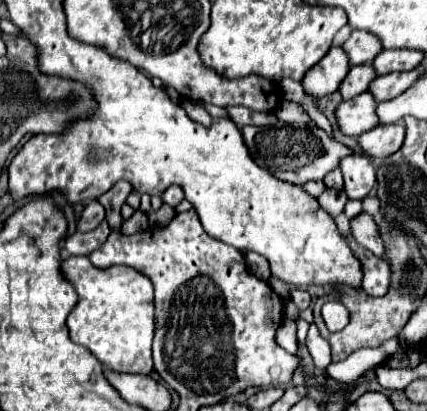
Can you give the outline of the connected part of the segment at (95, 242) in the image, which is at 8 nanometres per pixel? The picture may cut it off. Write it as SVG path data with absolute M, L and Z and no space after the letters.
M103 220L91 232L75 232L73 236L69 236L67 242L65 242L65 248L73 256L89 256L93 250L97 250L97 248L101 248L105 244L105 240L107 240L109 234L111 234L111 228Z

